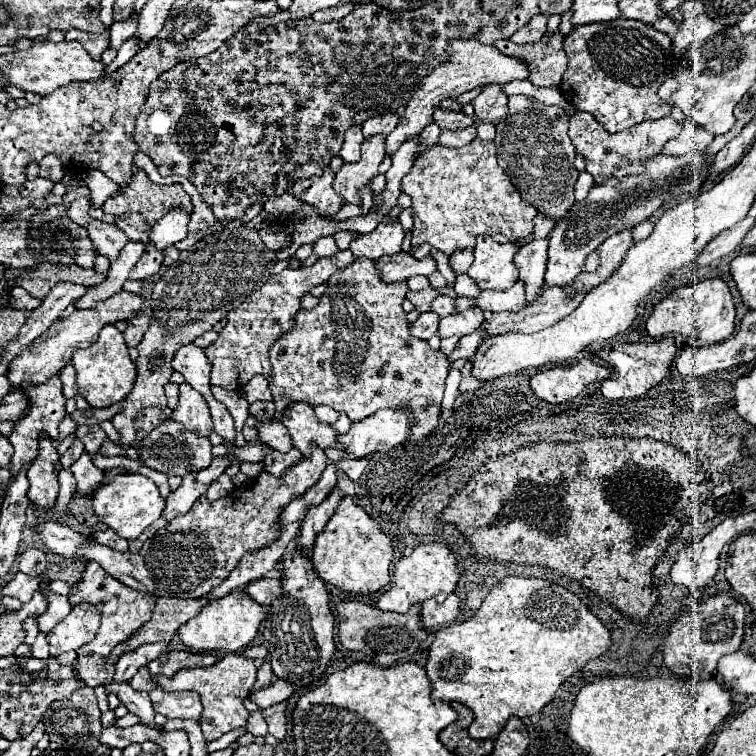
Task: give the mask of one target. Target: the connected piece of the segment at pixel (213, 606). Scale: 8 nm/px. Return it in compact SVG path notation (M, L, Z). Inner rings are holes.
M231 592L219 600L213 600L207 606L203 606L199 616L193 616L189 622L185 622L177 630L177 636L181 638L181 642L185 646L189 646L193 650L227 650L231 654L237 654L237 652L241 652L241 648L251 644L263 618L265 618L263 606L259 606L245 592Z

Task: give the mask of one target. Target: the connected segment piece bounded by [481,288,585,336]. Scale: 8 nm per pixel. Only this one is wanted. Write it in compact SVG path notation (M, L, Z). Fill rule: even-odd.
M549 288L525 310L493 314L493 318L481 324L481 328L489 330L491 336L499 332L539 332L571 314L579 306L579 298L585 298L585 292L577 292L567 298L563 288Z

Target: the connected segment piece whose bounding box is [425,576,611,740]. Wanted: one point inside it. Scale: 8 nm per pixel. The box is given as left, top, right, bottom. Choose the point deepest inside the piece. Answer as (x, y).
(509, 658)

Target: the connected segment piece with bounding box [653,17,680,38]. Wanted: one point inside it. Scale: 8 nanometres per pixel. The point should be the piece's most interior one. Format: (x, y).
(666, 25)

